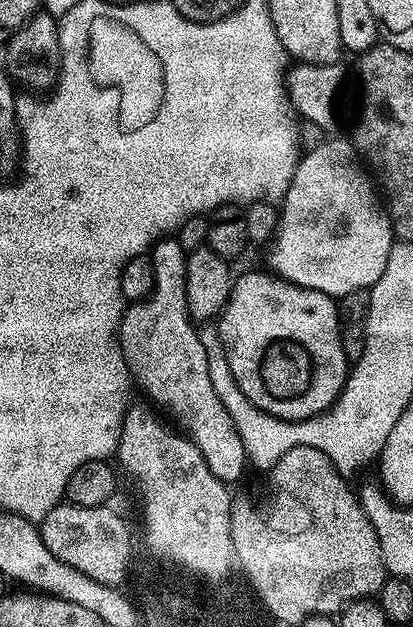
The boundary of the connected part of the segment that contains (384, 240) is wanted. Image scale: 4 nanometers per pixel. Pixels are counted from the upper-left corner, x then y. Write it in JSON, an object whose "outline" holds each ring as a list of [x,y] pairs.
{"outline":[[[326,139],[321,146],[306,152],[298,160],[285,200],[279,205],[275,234],[277,250],[269,257],[273,264],[272,272],[281,280],[323,291],[338,299],[348,292],[372,289],[379,275],[383,275],[383,267],[387,267],[387,259],[395,244],[393,224],[389,222],[386,206],[379,200],[370,174],[361,173],[356,160],[355,150],[348,140],[332,139]]]}

